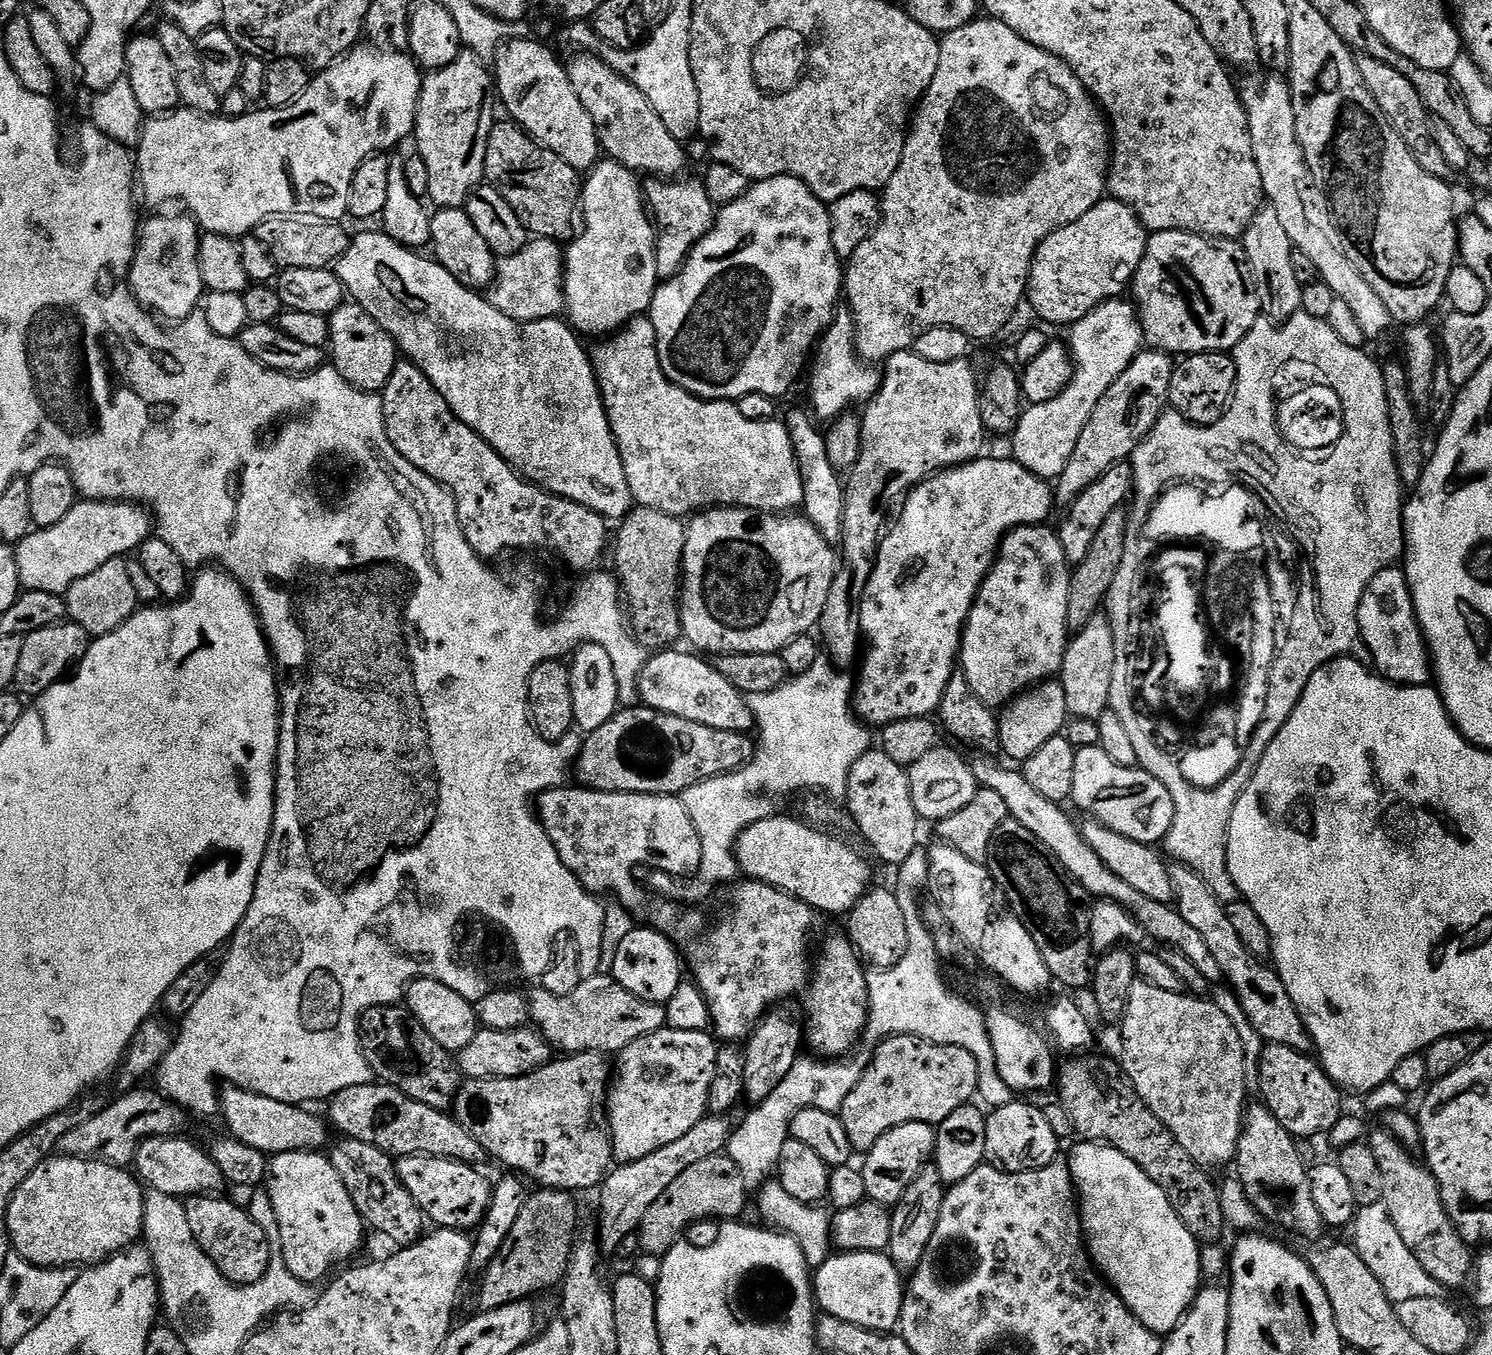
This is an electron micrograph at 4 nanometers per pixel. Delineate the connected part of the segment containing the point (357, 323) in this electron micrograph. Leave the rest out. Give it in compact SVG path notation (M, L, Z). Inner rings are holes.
M345 302L340 307L335 308L332 311L332 315L327 317L327 322L328 343L326 345L326 352L330 357L330 364L332 360L333 366L336 367L337 374L352 387L349 389L355 390L357 393L379 394L383 392L390 374L398 363L398 349L392 339L359 306L352 302Z

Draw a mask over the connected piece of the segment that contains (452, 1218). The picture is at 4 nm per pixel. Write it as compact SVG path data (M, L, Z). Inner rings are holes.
M402 1156L395 1161L396 1177L401 1186L409 1192L415 1207L424 1211L436 1228L454 1228L457 1230L472 1230L483 1221L488 1204L492 1201L493 1185L480 1172L471 1168L471 1163L459 1160L443 1160L433 1156Z

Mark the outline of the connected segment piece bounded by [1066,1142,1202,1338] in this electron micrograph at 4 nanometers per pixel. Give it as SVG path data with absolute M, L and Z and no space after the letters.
M1080 1142L1080 1145L1078 1145L1072 1153L1067 1153L1066 1159L1068 1161L1068 1169L1072 1175L1072 1187L1076 1189L1076 1195L1078 1197L1078 1215L1087 1255L1090 1257L1090 1260L1092 1256L1093 1262L1100 1267L1101 1273L1099 1272L1099 1275L1107 1281L1112 1291L1119 1296L1121 1303L1132 1312L1132 1317L1135 1318L1146 1331L1155 1332L1156 1335L1161 1338L1167 1337L1168 1333L1173 1332L1173 1330L1180 1325L1180 1319L1184 1316L1184 1313L1188 1311L1189 1305L1192 1304L1192 1299L1196 1297L1196 1293L1199 1292L1202 1287L1202 1273L1200 1270L1201 1245L1192 1237L1190 1230L1186 1230L1182 1218L1178 1218L1174 1206L1170 1206L1170 1202L1166 1198L1164 1191L1161 1190L1135 1162L1130 1158L1126 1158L1126 1154L1114 1150L1109 1144Z

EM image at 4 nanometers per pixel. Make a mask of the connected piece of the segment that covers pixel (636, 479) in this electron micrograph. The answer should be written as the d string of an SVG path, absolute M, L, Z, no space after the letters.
M647 315L635 316L628 321L627 325L615 334L601 339L596 349L591 349L590 361L592 363L592 374L596 378L596 386L600 389L600 398L604 404L604 413L608 416L608 428L612 431L612 439L616 441L616 449L620 455L622 466L626 470L626 482L632 491L632 499L639 507L653 508L659 512L665 512L671 516L681 518L691 517L701 510L709 508L746 508L755 510L761 514L784 514L789 510L801 507L802 483L795 465L792 444L787 427L776 425L772 420L750 420L742 418L738 414L735 403L731 400L700 400L692 396L686 390L682 390L676 384L672 384L664 376L660 363L656 360L656 335L652 321Z

